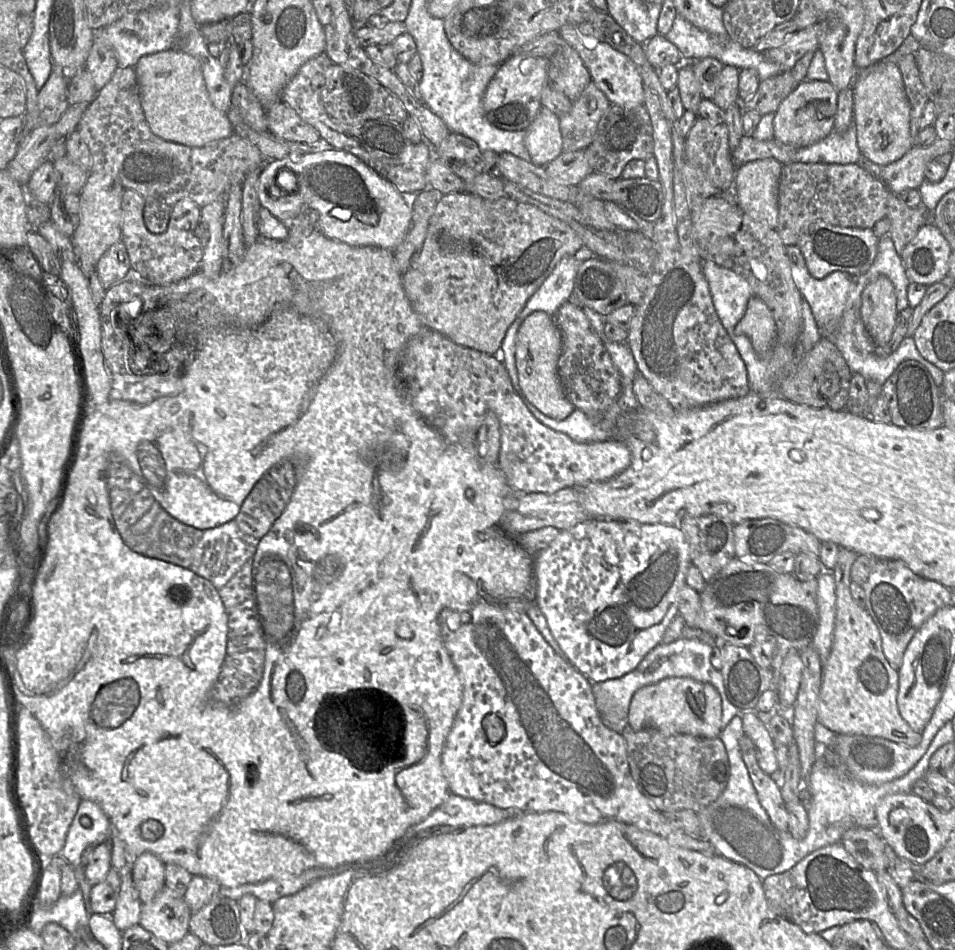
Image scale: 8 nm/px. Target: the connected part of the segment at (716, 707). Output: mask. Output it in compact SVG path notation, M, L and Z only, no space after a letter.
M669 677L644 686L633 695L628 710L628 726L635 731L651 728L665 736L682 734L716 738L722 730L721 717L721 697L710 683L688 677Z

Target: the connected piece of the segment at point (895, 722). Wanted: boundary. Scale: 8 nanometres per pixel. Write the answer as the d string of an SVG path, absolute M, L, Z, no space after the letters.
M840 548L833 570L836 586L836 617L831 651L823 667L818 701L818 722L836 735L880 737L914 747L920 743L921 734L912 730L898 711L898 670L890 665L883 653L881 636L873 619L865 608L855 602L851 595L851 567L857 556L858 554L851 549Z

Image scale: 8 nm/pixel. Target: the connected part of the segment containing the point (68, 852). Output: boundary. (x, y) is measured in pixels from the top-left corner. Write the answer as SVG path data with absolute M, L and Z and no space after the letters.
M81 800L60 855L73 868L76 867L74 871L78 889L82 892L88 914L91 914L89 898L92 886L85 878L81 856L89 845L105 843L109 834L110 820L101 807L90 800Z

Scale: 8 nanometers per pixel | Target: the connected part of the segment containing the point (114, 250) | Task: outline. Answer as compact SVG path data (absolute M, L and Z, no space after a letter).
M122 238L113 243L96 263L97 273L105 289L121 281L130 268L129 255Z

